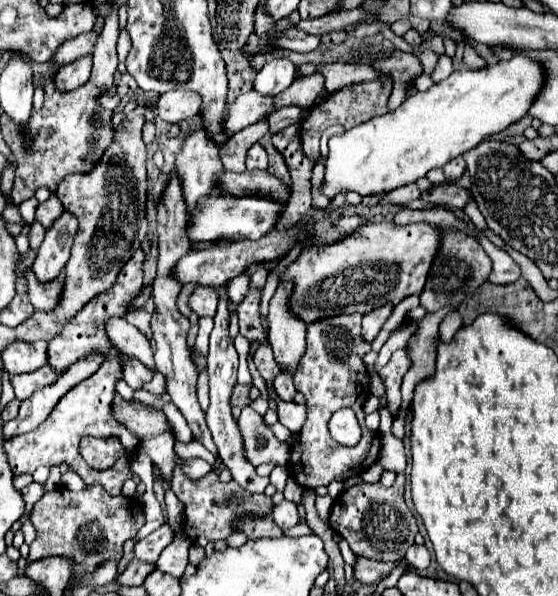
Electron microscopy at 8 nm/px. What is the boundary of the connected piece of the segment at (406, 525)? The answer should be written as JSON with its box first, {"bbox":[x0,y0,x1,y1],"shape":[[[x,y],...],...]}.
{"bbox":[330,474,418,560],"shape":[[[404,474],[396,476],[392,488],[382,488],[376,484],[356,484],[346,488],[330,508],[330,526],[350,544],[356,556],[370,560],[402,560],[406,548],[414,544],[418,532],[416,518],[404,502]]]}

